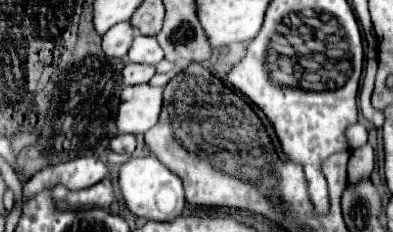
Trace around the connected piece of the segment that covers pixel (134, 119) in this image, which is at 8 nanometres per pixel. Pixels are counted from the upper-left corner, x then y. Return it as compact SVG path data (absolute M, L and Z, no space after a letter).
M137 84L127 86L121 94L121 108L117 116L117 128L123 134L145 134L157 124L163 106L161 86Z

